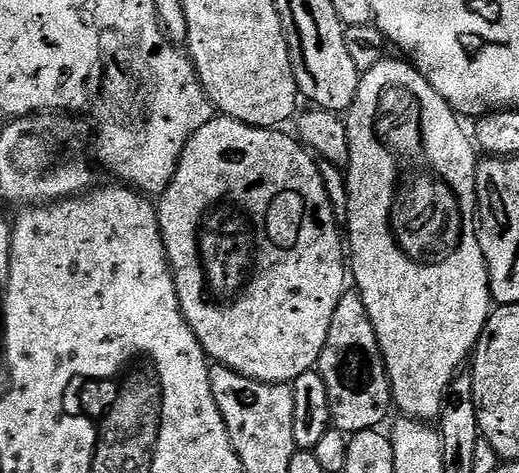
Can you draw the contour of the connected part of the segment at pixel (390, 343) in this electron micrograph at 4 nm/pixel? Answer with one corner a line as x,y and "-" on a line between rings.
383,58
372,69
361,73
356,98
344,116
348,130
348,150
350,151
350,159
344,168
348,204
347,220
344,223
345,231
348,233
348,268
352,273
353,287
361,296
364,306
368,310
368,318
378,335
378,345
382,351
382,357
386,363
386,373
390,379
393,407
397,411
399,408
402,411
399,413
403,417
423,422
434,422
437,421
442,412
442,405
448,399
450,384
455,376
459,375
461,368
458,367
462,363
465,365
471,359
476,342
492,311
488,266
484,254
480,250
476,223
478,195
474,193
474,173
478,171
480,160
476,155
476,145
468,135
467,129
465,132
458,125
460,120
454,109
448,106
448,102
444,102
444,98
440,98
440,94
436,94
436,90
432,90
430,83
414,69
413,64
402,58
397,59

